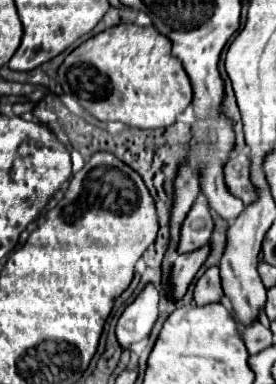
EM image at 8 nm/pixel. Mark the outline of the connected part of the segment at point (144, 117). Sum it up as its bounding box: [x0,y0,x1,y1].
[57,24,193,128]

